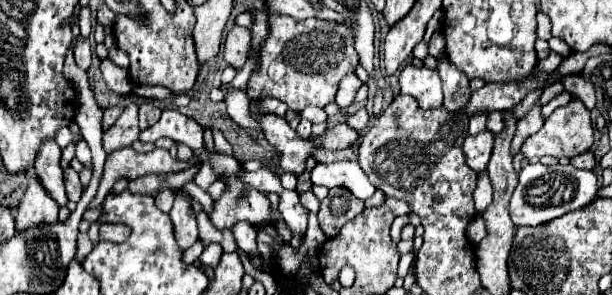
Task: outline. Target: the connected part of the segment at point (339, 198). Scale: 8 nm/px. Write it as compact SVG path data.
M344 189L328 191L326 199L320 201L320 211L318 211L320 229L324 231L326 239L336 237L340 229L348 221L352 221L362 209L364 209L364 201L356 199L354 195L348 195L348 191Z

